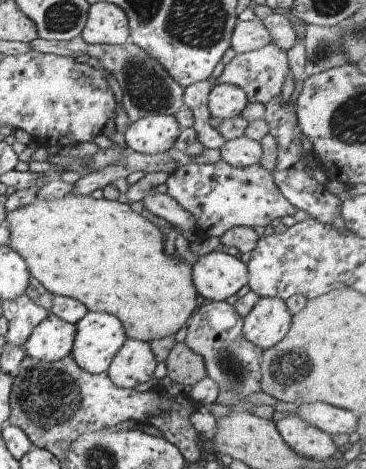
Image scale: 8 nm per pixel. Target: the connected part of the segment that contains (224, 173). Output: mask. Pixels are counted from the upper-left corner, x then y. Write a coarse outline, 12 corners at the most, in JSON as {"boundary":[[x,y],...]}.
{"boundary":[[259,164],[173,170],[167,195],[203,238],[266,228],[295,206]]}

